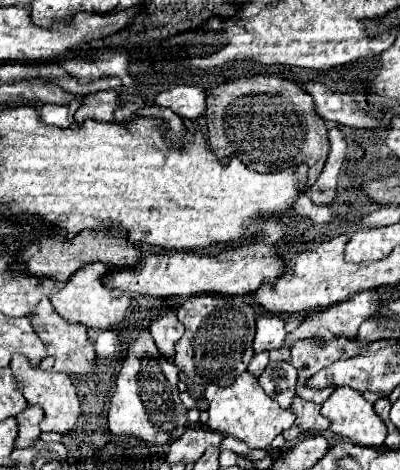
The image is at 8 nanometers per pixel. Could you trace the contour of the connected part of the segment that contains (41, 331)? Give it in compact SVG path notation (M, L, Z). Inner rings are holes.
M41 300L37 304L35 314L29 318L37 336L41 338L41 342L47 348L47 358L43 360L43 364L39 366L45 372L63 372L63 374L77 374L77 376L91 376L95 372L95 362L97 362L97 352L93 342L89 340L87 328L83 328L81 324L71 324L67 320L63 320L55 308L51 306L49 300Z

